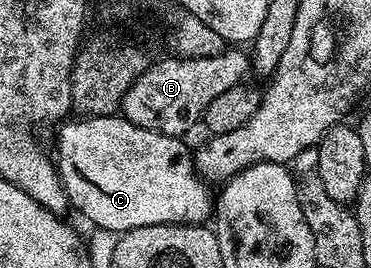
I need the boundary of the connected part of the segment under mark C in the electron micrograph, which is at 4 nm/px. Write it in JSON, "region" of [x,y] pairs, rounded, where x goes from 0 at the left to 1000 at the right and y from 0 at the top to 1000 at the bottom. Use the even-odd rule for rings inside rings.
{"region":[[[208,433],[178,451],[156,485],[164,489],[154,500],[148,601],[189,772],[210,784],[235,825],[253,828],[248,840],[259,854],[334,866],[453,828],[542,836],[561,799],[566,810],[580,769],[577,743],[563,743],[566,698],[531,646],[523,578],[496,545],[488,515],[388,485],[323,433]]]}

